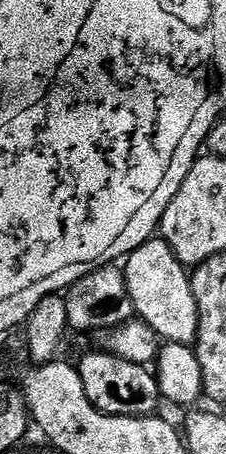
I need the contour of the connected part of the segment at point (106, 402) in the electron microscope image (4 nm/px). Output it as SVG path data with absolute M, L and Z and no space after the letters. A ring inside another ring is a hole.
M108 352L85 354L76 363L79 376L83 380L83 392L96 410L115 416L147 418L158 413L157 405L162 405L161 389L156 373L149 366L140 366L131 360L123 360Z

